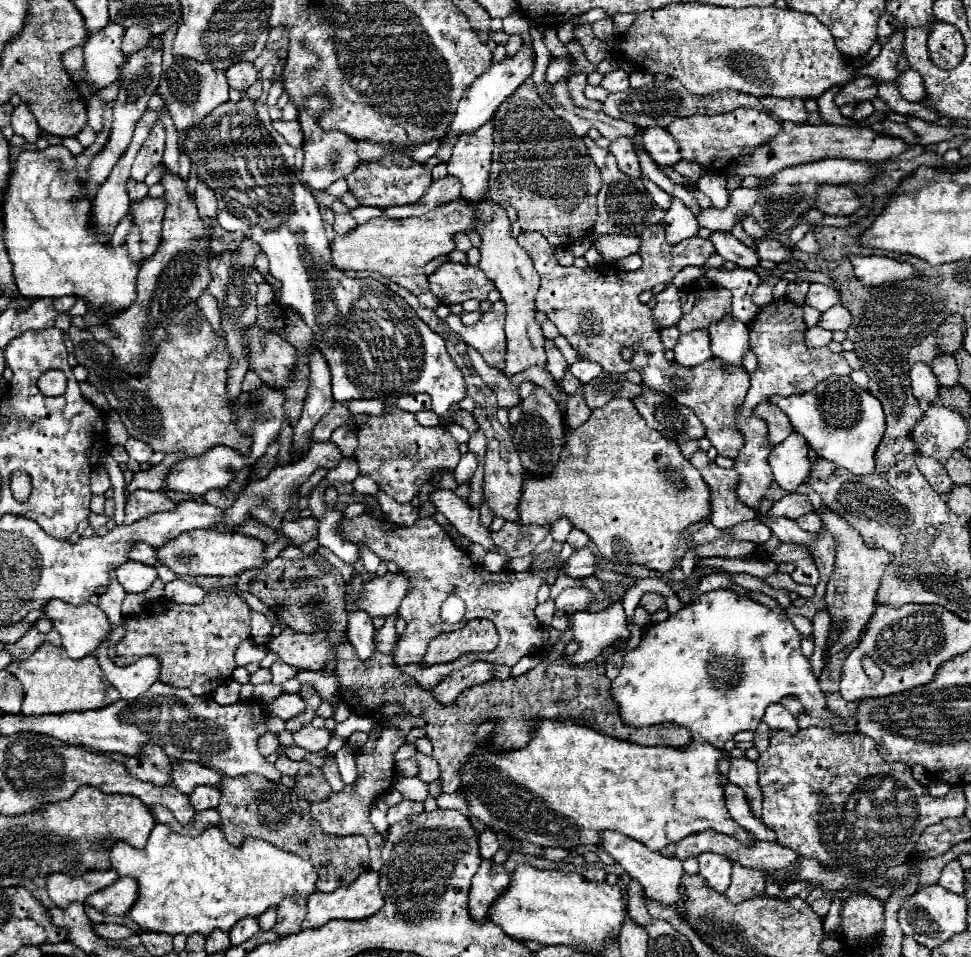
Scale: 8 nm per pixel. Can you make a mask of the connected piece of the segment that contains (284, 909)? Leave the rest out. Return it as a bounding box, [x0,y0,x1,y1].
[276,898,306,936]

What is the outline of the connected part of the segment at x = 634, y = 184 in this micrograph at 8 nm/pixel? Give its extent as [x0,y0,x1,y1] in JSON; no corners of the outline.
[584,138,664,242]

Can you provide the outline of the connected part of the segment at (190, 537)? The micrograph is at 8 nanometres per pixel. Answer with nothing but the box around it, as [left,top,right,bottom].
[156,530,266,576]

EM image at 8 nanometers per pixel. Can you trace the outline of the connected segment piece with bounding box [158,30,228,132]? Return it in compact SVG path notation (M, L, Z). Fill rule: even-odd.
M172 30L164 34L164 62L162 62L162 80L158 86L160 96L164 98L174 126L178 132L188 132L190 126L200 122L208 112L212 112L216 106L228 102L228 82L224 76L224 70L214 68L210 62L196 62L192 58L176 58L170 50L172 42Z

